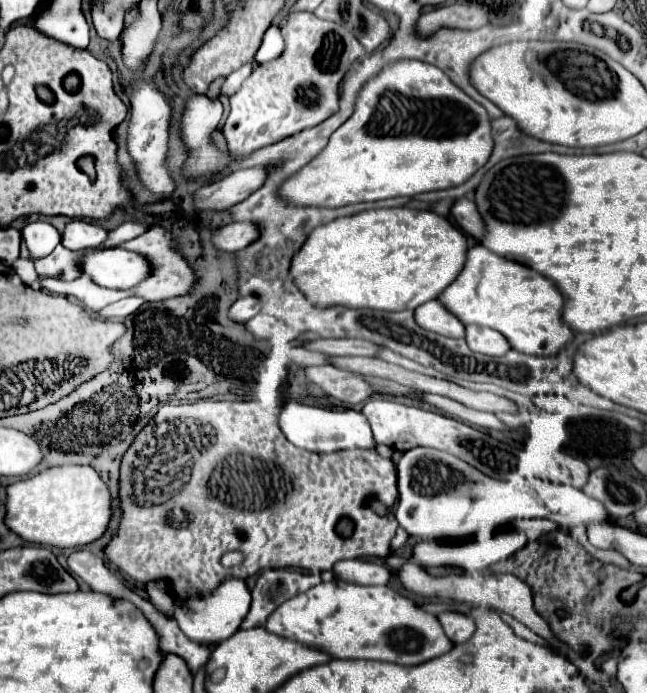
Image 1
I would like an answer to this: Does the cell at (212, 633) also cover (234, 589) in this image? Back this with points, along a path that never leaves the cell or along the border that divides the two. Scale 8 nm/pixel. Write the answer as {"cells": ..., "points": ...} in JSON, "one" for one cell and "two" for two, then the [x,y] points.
{"cells":"one","points":[[218,612]]}

